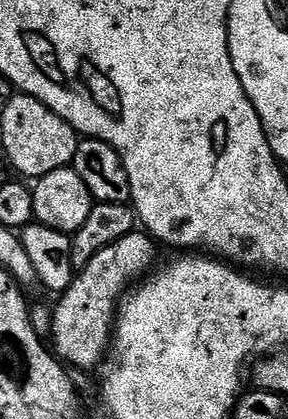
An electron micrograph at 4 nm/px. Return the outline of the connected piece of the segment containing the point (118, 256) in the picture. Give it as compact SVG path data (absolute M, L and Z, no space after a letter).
M130 232L98 251L88 263L80 267L79 273L56 299L57 307L51 310L51 346L62 363L89 370L102 361L101 337L104 334L106 337L110 329L115 303L154 265L153 246L154 239L148 234Z

